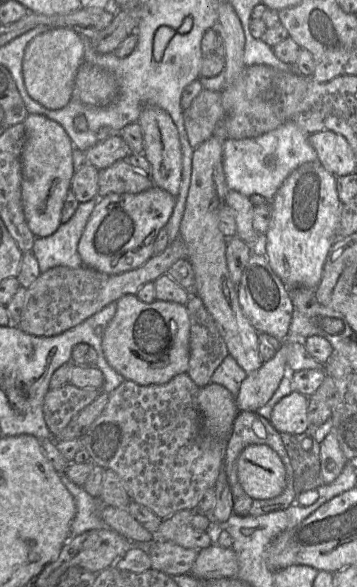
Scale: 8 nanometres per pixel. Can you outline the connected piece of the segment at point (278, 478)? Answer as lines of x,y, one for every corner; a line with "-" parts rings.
251,444
237,459
237,476
252,499
270,499
286,486
286,471
279,455
266,444

